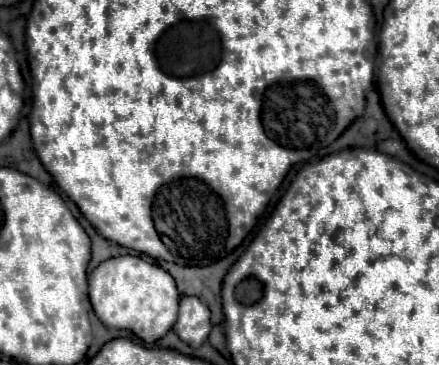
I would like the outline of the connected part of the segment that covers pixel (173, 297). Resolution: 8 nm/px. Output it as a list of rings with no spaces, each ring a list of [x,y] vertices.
[[[136,255],[102,261],[90,275],[90,303],[96,317],[110,329],[128,329],[146,343],[164,337],[176,323],[180,293],[174,277]]]

